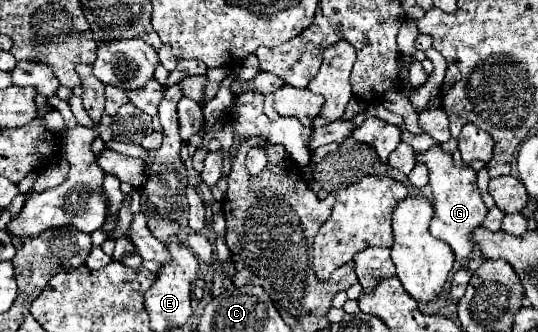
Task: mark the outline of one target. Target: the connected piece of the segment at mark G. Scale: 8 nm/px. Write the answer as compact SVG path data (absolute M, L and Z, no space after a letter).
M432 145L426 153L416 153L416 161L426 163L428 171L430 171L430 187L432 187L432 205L434 205L434 217L430 223L430 233L434 237L440 237L442 241L446 241L454 255L456 261L466 261L472 255L474 249L474 241L472 241L472 233L482 227L484 217L488 213L478 185L476 185L476 173L472 167L456 167L452 163L452 155L444 153L440 149L440 145Z

